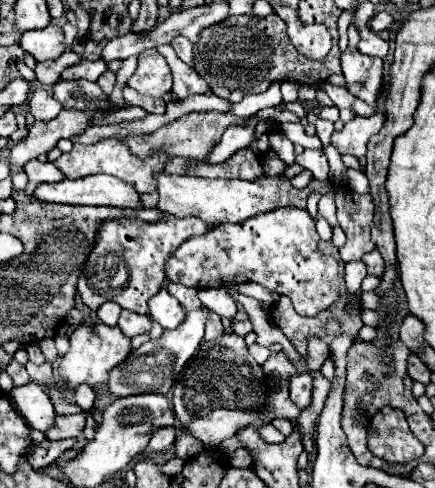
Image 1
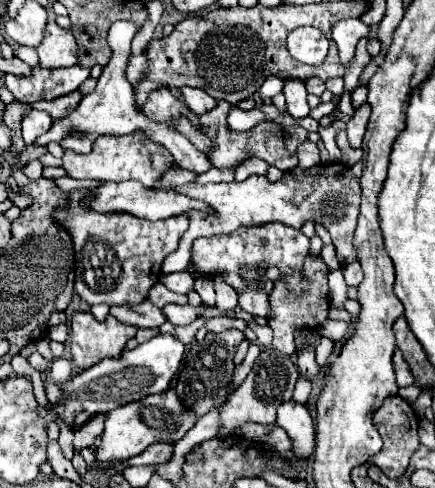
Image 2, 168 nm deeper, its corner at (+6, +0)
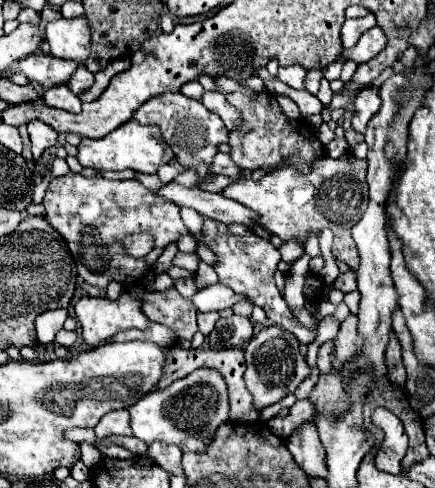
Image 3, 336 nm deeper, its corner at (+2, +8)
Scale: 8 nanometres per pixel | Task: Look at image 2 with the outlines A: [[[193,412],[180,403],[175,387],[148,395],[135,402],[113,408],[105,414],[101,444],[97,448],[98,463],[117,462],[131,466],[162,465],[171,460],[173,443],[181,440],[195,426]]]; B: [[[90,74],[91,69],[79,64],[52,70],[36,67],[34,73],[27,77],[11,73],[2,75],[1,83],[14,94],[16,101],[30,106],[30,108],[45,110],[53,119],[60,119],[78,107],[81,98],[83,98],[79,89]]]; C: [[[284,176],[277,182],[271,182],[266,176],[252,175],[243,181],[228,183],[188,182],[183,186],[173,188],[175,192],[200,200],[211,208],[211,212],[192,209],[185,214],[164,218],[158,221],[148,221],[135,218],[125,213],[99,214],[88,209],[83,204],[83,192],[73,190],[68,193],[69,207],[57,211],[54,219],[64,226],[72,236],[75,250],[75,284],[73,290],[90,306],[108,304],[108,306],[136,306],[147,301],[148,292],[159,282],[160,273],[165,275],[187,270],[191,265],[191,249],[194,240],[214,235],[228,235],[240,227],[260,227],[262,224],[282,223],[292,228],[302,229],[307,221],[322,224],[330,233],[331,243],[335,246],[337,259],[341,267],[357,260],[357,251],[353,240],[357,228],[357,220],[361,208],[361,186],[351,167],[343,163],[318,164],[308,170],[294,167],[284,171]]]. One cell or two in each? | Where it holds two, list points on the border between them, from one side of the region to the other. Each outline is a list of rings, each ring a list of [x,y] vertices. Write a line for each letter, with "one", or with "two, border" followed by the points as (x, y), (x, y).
A: two, border (172, 444), (168, 442), (153, 442), (140, 453), (123, 462)
B: two, border (78, 90), (58, 95), (52, 99), (39, 99), (30, 106)
C: two, border (185, 214), (188, 219), (186, 232), (175, 249), (163, 260), (161, 271)

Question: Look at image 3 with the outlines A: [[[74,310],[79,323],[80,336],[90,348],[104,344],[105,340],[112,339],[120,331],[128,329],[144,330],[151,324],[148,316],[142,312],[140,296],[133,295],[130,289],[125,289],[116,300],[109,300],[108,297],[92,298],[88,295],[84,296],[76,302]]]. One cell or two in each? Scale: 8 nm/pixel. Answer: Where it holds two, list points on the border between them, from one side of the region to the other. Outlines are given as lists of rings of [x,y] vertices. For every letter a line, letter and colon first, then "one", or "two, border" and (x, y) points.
A: one

